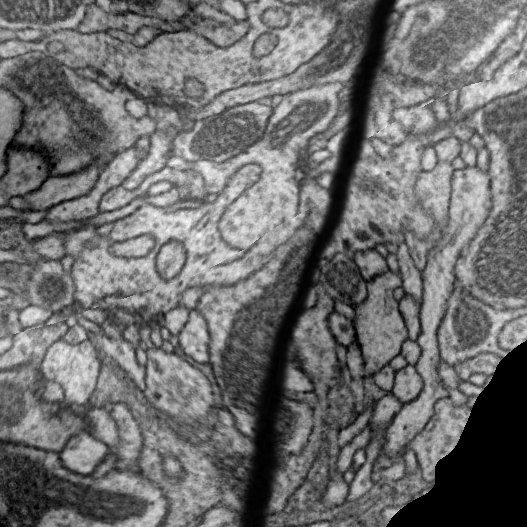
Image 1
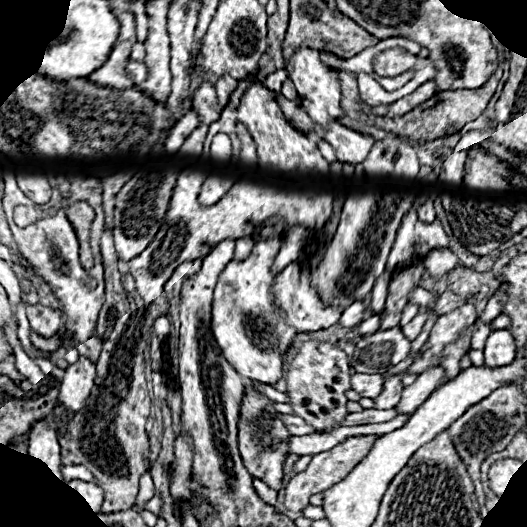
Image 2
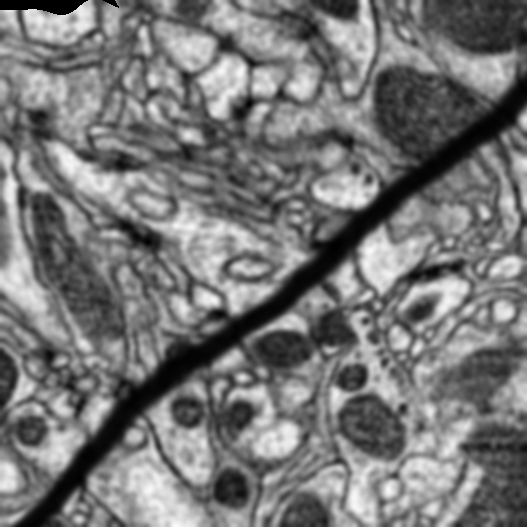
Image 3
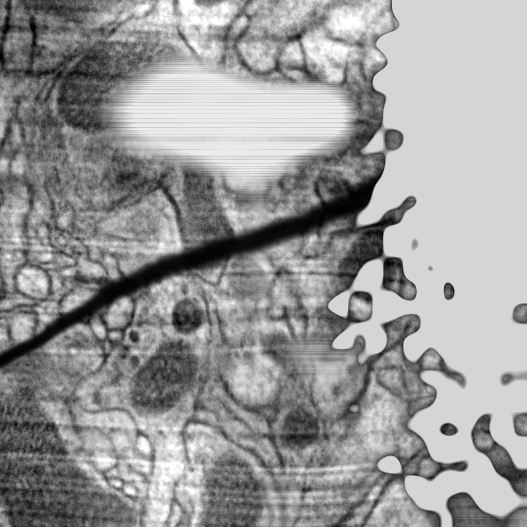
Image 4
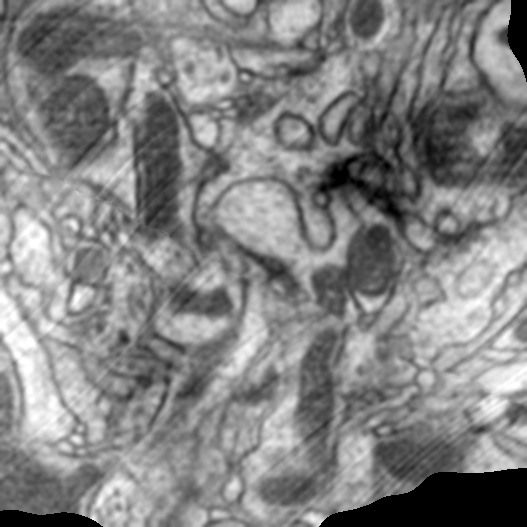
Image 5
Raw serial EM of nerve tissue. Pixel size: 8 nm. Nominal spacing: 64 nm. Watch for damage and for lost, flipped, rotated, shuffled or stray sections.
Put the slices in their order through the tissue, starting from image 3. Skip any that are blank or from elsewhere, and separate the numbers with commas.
3, 4, 1, 5, 2

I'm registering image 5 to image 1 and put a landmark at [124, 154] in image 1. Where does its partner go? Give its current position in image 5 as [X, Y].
[418, 173]

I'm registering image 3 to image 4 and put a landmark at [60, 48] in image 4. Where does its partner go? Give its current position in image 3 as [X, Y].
[494, 90]

